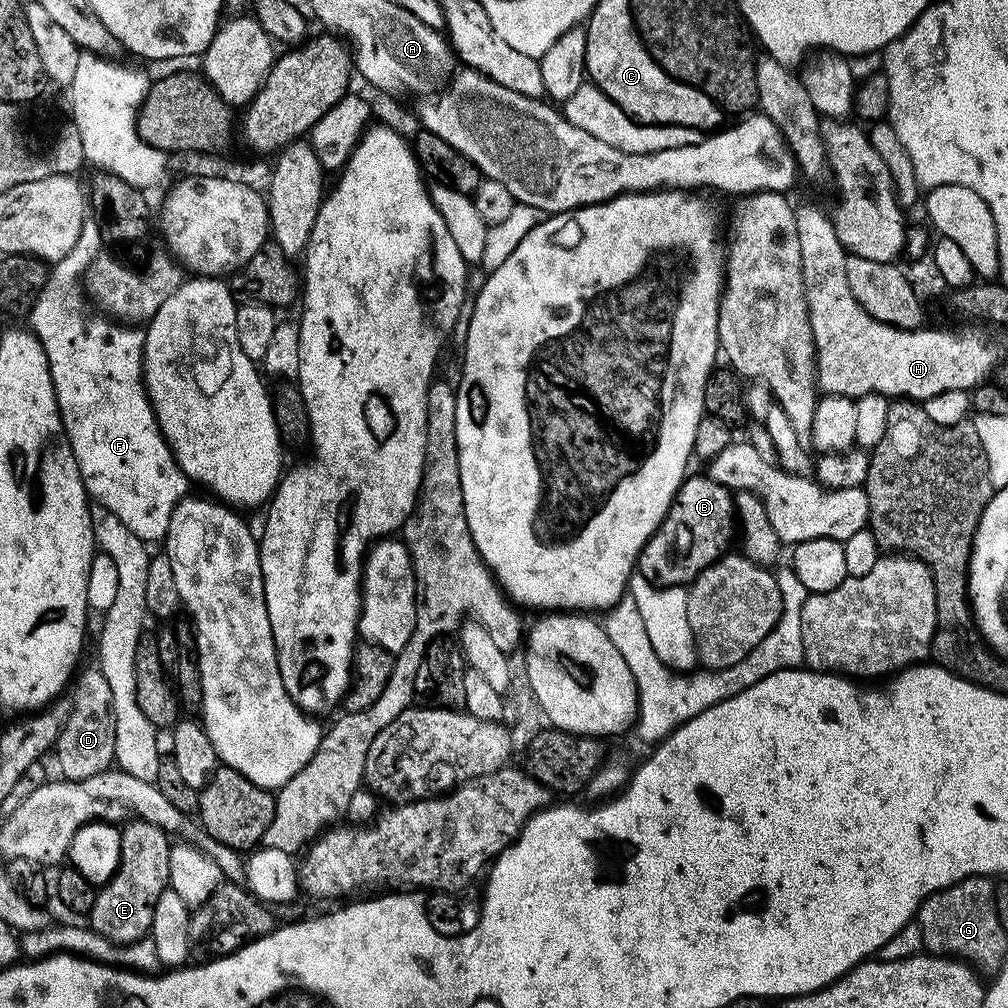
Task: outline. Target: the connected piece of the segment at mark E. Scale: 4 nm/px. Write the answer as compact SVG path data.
M132 818L120 828L120 864L116 872L104 884L99 885L94 906L86 914L87 923L98 934L110 938L110 942L135 944L152 931L152 912L165 888L169 887L170 874L170 836L158 826L139 818Z

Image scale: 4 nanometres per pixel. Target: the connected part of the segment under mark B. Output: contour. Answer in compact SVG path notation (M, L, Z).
M706 474L689 475L676 491L676 496L672 499L672 505L668 507L664 521L661 522L651 540L648 540L644 549L641 550L638 561L639 575L646 577L651 584L662 588L691 585L696 575L715 564L721 556L729 551L728 543L731 540L734 540L733 493L718 482L711 480Z

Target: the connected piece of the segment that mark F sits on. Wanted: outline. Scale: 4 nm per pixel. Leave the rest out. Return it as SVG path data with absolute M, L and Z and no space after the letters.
M85 219L74 250L51 265L46 286L32 311L27 313L26 324L42 342L42 350L46 350L64 432L68 435L89 497L110 510L110 514L116 515L126 525L126 530L133 532L140 540L160 542L168 534L174 510L189 495L190 481L165 442L152 403L147 400L148 390L144 387L144 332L139 327L125 326L99 315L88 317L84 309L86 289L82 277L101 252L100 226L95 219Z

